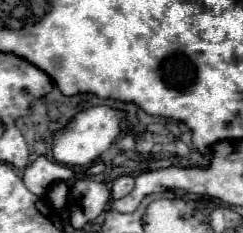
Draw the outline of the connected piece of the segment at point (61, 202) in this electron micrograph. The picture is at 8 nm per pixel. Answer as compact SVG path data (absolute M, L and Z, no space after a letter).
M57 182L55 186L51 186L51 190L47 192L47 198L51 200L55 210L61 210L67 204L67 194L69 194L69 186L65 182Z

